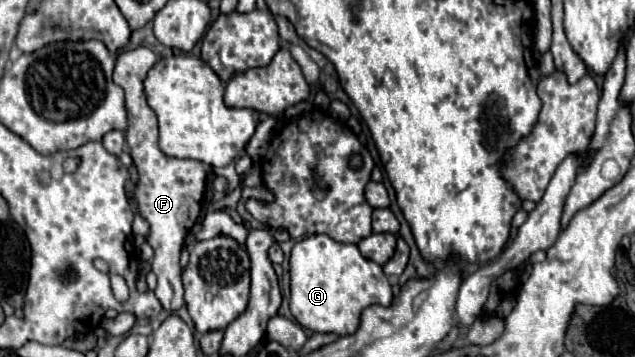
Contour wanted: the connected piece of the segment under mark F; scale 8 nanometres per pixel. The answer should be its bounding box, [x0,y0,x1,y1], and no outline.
[113,48,207,312]

